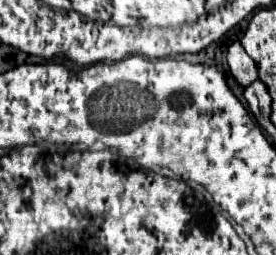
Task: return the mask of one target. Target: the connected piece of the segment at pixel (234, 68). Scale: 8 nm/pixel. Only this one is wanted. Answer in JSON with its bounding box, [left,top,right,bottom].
[227,41,257,87]

